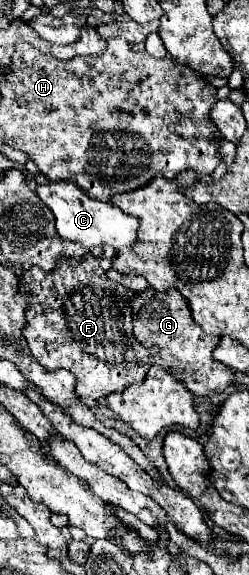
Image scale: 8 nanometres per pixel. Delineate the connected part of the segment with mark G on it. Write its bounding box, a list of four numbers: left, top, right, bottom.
[131,288,233,396]

